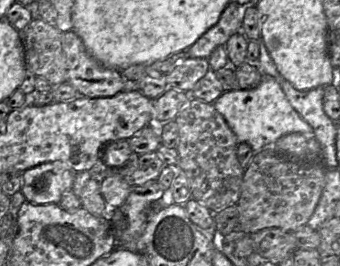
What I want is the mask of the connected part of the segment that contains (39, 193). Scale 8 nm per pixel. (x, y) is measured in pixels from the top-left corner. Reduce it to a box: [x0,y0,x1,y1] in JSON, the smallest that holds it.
[20,161,75,204]

